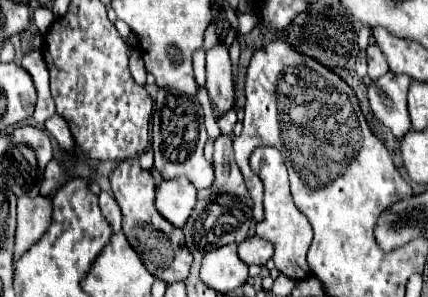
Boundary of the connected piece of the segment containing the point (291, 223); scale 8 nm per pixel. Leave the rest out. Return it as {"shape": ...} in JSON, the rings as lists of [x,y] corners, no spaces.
{"shape":[[[271,146],[255,148],[251,152],[251,168],[255,170],[255,174],[259,174],[259,178],[263,180],[263,186],[265,186],[265,198],[263,198],[265,214],[263,214],[263,220],[255,224],[255,232],[261,238],[267,238],[275,246],[273,262],[281,274],[285,274],[289,278],[309,278],[313,274],[313,270],[307,262],[307,250],[309,250],[309,244],[313,238],[313,228],[307,222],[307,216],[295,206],[295,202],[291,198],[287,166],[285,166],[279,150],[271,148]]]}

